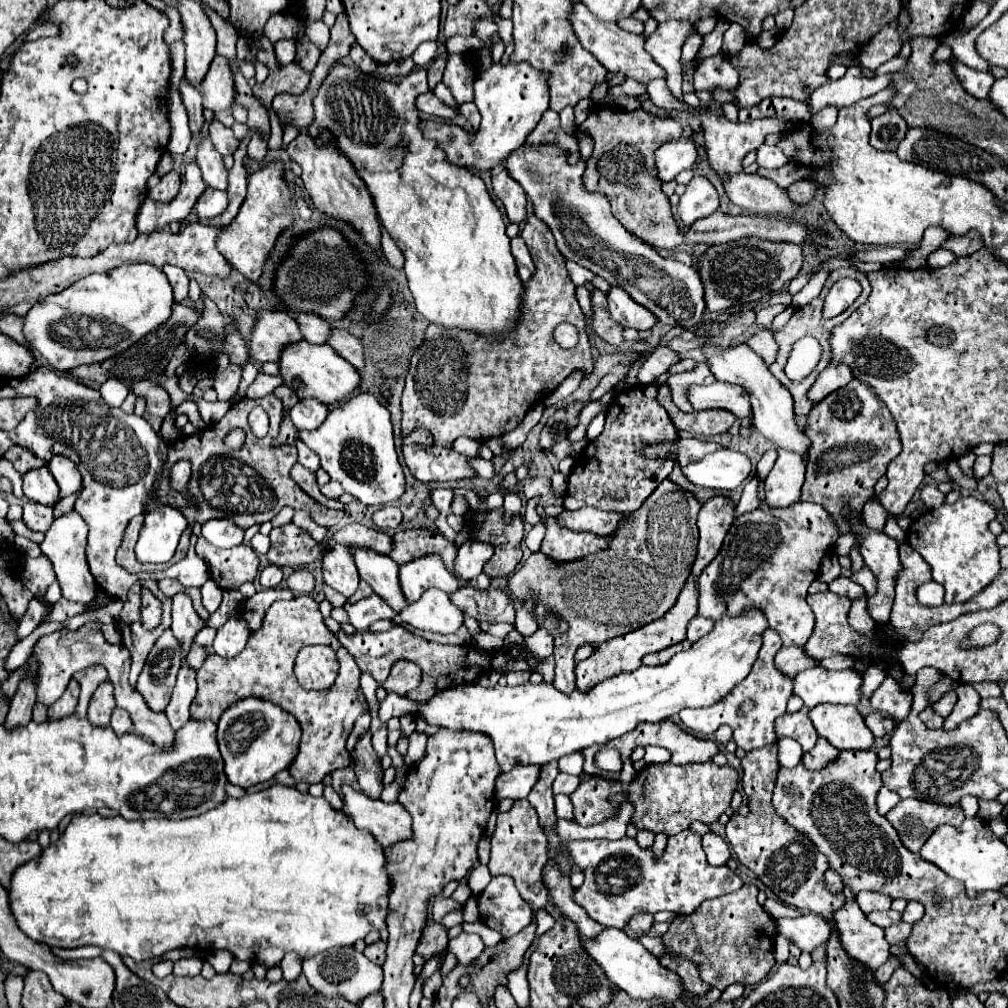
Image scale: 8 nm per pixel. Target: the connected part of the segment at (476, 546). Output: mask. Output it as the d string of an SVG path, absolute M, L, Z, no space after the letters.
M465 542L453 562L453 576L461 578L463 582L471 582L483 572L483 566L489 558L491 546L483 546L479 542Z

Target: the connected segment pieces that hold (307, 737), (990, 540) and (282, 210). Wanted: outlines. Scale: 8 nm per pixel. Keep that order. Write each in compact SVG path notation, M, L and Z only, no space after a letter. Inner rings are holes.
M297 596L289 602L273 602L265 614L263 626L251 632L247 646L237 656L221 658L217 654L209 654L205 664L197 670L197 696L191 704L191 718L217 722L233 702L249 696L281 706L285 712L295 716L303 732L299 754L287 770L295 778L295 782L315 784L323 782L327 774L351 764L349 752L345 748L347 736L353 728L353 722L363 712L369 712L367 700L359 688L359 676L361 670L359 666L355 666L351 654L347 654L347 650L339 646L335 634L323 624L319 604L311 596ZM309 644L331 646L339 658L339 676L327 690L303 690L293 674L297 652Z
M965 496L965 498L959 498L955 504L949 504L949 506L945 504L935 510L929 510L911 522L911 526L907 530L907 544L913 546L923 556L923 560L931 566L933 580L937 584L945 586L945 602L947 604L965 602L965 600L973 598L979 590L983 590L999 574L999 570L1001 570L999 546L995 542L997 540L995 534L991 534L991 530L989 530L989 522L995 516L997 516L997 508L993 504L979 500L975 496Z
M281 160L269 162L261 170L249 176L247 196L241 204L237 218L221 232L219 236L219 252L231 262L235 270L239 270L251 282L257 282L263 274L263 264L275 248L277 238L293 224L293 192L285 182L285 166Z

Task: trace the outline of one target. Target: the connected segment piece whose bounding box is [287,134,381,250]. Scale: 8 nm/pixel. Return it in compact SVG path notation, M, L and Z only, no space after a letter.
M299 134L287 146L287 154L303 168L303 188L311 198L313 206L327 218L335 218L353 226L365 238L371 250L381 250L381 228L371 202L371 194L367 192L363 180L355 174L355 170L351 170L347 158L343 158L343 154L339 156L337 150L331 150L331 142L323 148L317 148L311 138L307 138L307 134Z

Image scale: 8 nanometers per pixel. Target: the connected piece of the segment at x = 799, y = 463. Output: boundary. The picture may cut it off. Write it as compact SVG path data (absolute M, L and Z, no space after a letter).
M779 448L775 466L765 478L765 502L773 508L795 504L803 486L803 474L803 458L795 452Z

